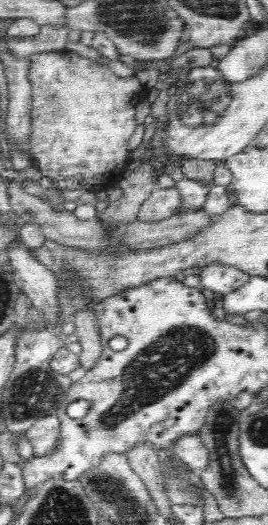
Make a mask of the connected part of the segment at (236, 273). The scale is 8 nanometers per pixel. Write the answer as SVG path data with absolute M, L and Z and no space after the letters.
M211 262L201 269L199 286L224 296L241 288L249 280L249 277L250 274L238 268Z

